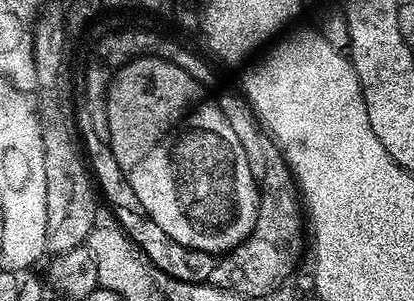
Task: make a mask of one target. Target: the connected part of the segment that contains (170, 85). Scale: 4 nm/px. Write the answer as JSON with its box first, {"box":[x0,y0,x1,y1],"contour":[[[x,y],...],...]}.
{"box":[106,56,258,254],"contour":[[[155,56],[128,61],[114,73],[106,90],[110,146],[128,178],[128,186],[132,186],[137,207],[147,212],[168,238],[180,242],[180,246],[194,254],[227,254],[253,232],[258,188],[244,155],[244,146],[240,146],[240,138],[236,138],[232,126],[228,126],[228,118],[224,118],[217,103],[209,100],[206,94],[205,87],[172,62]]]}

